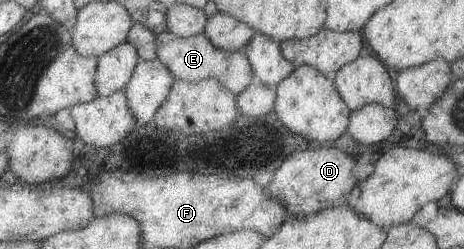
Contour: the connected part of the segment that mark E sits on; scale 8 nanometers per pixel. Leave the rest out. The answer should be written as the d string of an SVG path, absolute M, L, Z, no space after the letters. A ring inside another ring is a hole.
M165 30L162 33L155 34L154 45L156 58L166 66L166 69L169 69L175 80L197 82L214 78L224 89L227 89L235 96L243 89L246 89L248 84L255 82L252 68L244 53L214 47L205 34L181 38L177 34Z

